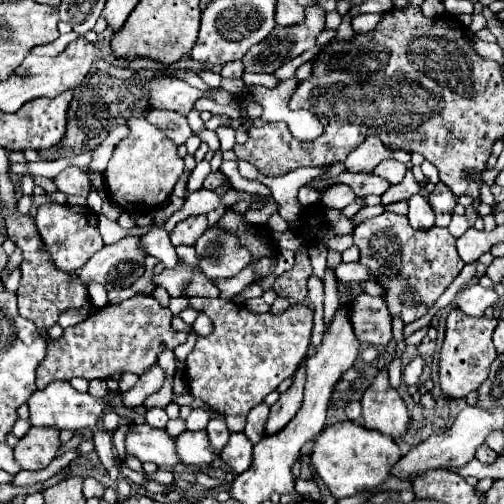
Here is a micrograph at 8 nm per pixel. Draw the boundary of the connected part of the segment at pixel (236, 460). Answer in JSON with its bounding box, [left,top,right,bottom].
[221,432,253,474]

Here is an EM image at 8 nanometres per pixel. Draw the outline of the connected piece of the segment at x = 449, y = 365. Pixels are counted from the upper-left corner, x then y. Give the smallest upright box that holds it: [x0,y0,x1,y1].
[439,308,499,398]

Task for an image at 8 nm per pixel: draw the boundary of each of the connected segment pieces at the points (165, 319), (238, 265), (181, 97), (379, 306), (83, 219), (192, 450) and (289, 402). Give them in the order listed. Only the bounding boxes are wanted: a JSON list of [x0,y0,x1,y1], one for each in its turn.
[[37,296,187,390],[195,226,251,282],[145,78,234,114],[351,292,393,346],[35,204,103,272],[175,430,215,466],[265,364,305,436]]

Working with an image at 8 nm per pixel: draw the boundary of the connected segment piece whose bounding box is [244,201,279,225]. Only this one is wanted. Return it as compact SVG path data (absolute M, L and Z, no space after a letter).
M265 202L259 209L248 209L245 213L245 218L247 221L254 225L267 224L271 215L278 211L279 206L277 202Z

